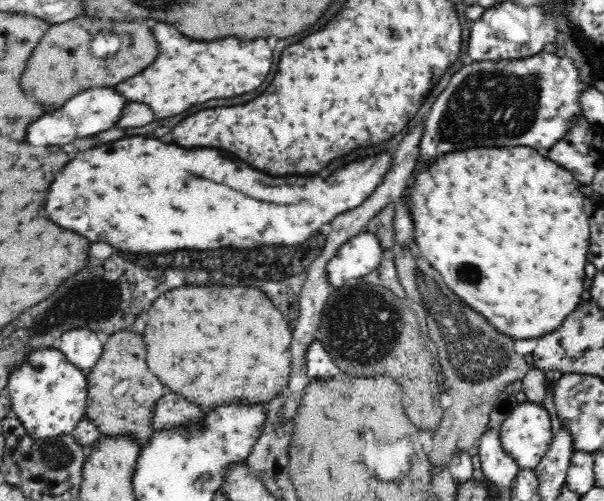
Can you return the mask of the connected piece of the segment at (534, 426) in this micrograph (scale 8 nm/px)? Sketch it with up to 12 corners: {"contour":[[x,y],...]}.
{"contour":[[518,404],[497,428],[502,450],[533,470],[553,438],[544,406]]}

